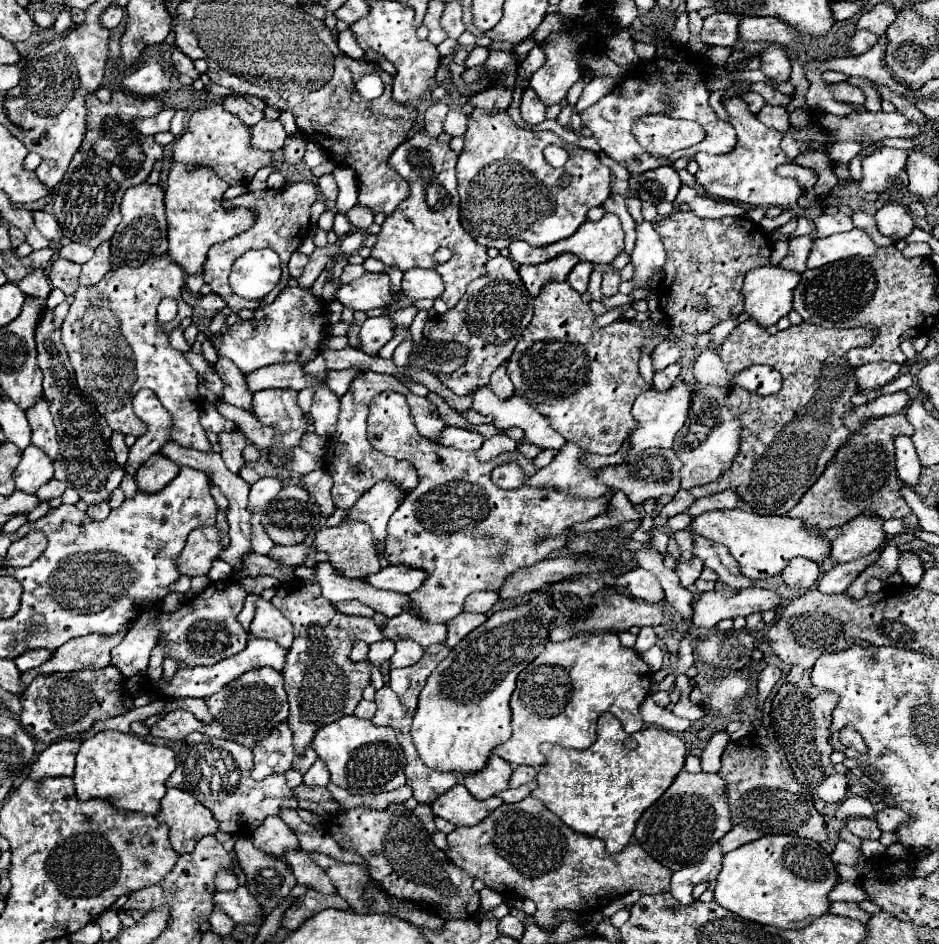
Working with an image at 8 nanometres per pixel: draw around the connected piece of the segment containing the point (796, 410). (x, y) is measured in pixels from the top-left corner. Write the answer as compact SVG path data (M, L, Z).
M746 320L738 324L730 336L720 344L718 356L724 360L728 372L740 372L754 364L768 364L774 366L782 374L782 388L774 396L756 396L748 394L742 388L730 390L730 410L742 420L742 448L734 458L734 464L714 482L698 488L690 488L694 498L710 496L722 492L726 488L734 488L742 500L746 500L752 508L760 514L778 514L784 516L792 506L798 504L802 494L818 480L824 472L826 464L832 460L834 452L844 446L850 436L854 434L848 426L844 426L842 418L848 410L852 410L850 398L858 394L858 382L854 380L854 368L844 364L846 352L856 346L870 344L874 332L868 328L852 328L852 330L838 330L838 328L822 328L812 322L802 322L798 326L790 326L776 334L764 334L762 326L756 320Z

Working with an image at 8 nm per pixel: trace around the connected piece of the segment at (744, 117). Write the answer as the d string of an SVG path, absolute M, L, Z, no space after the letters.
M730 98L724 102L724 108L730 114L730 124L736 130L738 144L732 152L712 156L706 152L696 152L694 160L700 164L696 172L696 182L704 188L704 194L712 198L724 198L728 202L746 202L752 206L782 206L784 210L794 208L796 200L802 196L802 188L794 178L782 178L776 174L776 168L788 164L788 156L780 148L782 132L768 128L758 120L756 114L748 110L748 104L742 98Z

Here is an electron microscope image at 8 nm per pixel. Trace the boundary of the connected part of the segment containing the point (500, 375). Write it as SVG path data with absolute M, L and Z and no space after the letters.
M500 364L500 366L494 370L494 374L490 376L490 388L494 388L494 392L496 392L498 396L502 396L502 398L514 394L514 386L512 386L508 374L506 374L506 364Z

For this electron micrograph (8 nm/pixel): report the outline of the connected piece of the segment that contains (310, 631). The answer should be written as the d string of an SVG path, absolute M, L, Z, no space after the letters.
M312 582L282 584L276 596L272 598L272 604L278 610L282 610L284 616L290 618L294 624L294 644L288 650L282 676L284 676L288 702L290 702L288 724L290 730L294 732L294 748L296 748L294 768L298 768L302 774L318 758L318 754L312 748L314 734L322 726L342 716L354 714L358 702L362 700L364 688L370 686L372 662L350 660L352 644L356 640L372 644L378 640L396 642L400 638L410 638L418 642L422 648L446 642L446 624L426 624L424 620L418 620L410 612L402 612L394 618L386 618L386 624L380 626L372 618L344 616L320 594L320 584L312 584Z

